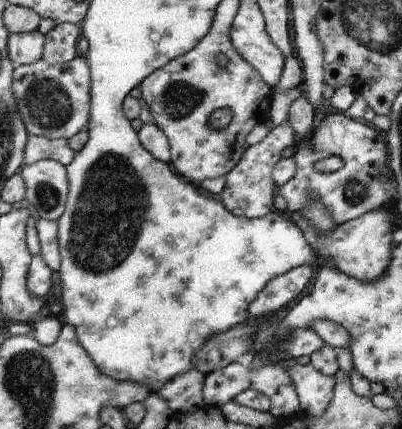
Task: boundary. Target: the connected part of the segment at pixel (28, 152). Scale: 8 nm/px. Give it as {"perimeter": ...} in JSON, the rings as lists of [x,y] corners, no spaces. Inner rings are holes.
{"perimeter":[[[29,135],[24,146],[24,164],[33,164],[43,159],[49,159],[67,166],[71,164],[75,153],[69,146],[68,140]]]}

